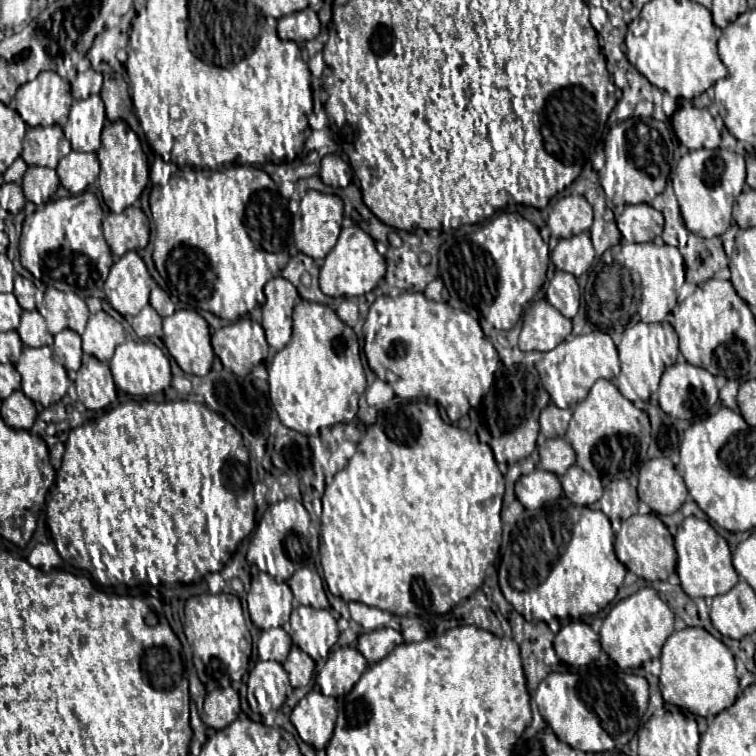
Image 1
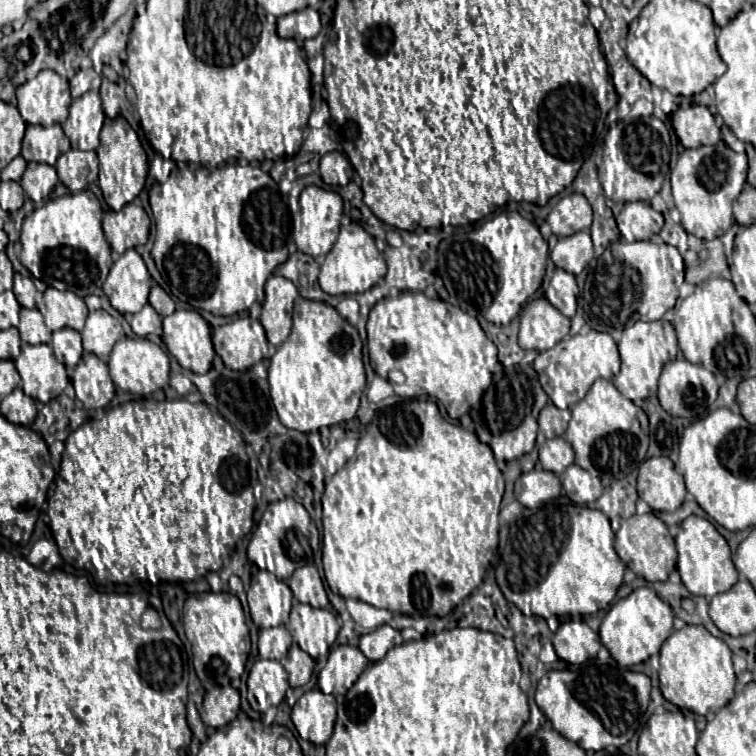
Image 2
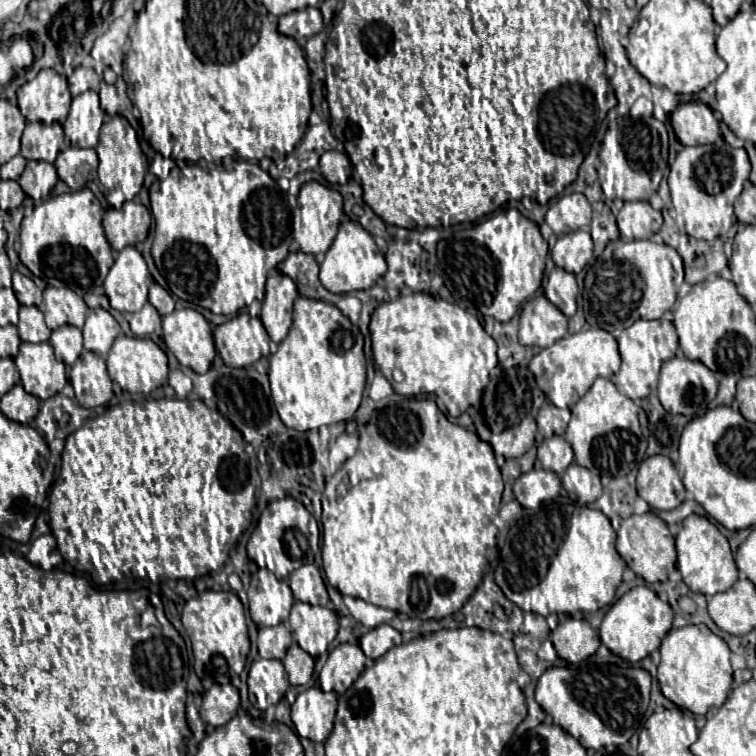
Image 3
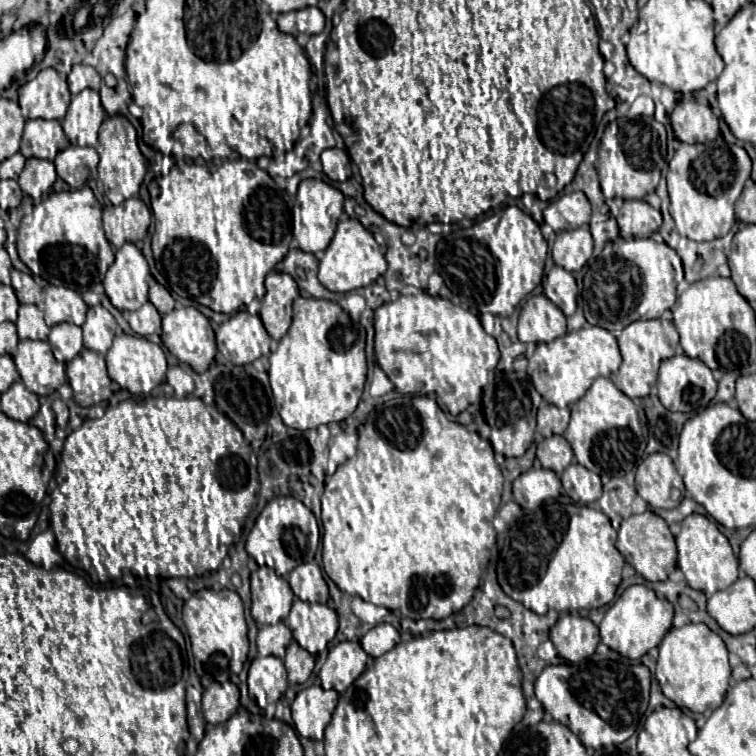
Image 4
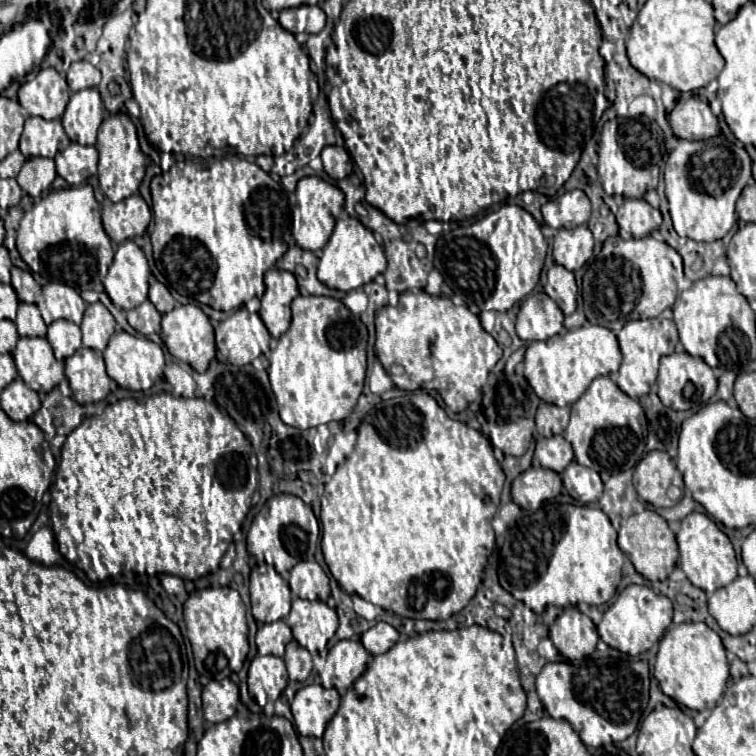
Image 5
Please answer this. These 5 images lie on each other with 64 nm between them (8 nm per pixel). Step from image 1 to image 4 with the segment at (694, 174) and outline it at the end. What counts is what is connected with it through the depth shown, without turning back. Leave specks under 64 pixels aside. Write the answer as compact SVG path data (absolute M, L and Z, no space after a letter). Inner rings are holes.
M722 138L706 144L682 144L668 168L670 214L678 234L690 240L714 240L726 236L736 224L734 202L750 178L752 162L742 146L728 146Z

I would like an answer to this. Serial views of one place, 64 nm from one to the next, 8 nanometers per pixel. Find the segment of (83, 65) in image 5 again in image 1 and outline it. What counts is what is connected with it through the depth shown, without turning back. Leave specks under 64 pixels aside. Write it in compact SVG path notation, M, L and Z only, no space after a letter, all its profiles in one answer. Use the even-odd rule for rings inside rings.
M88 68L86 72L78 74L76 80L72 82L72 96L76 100L88 98L90 94L100 94L102 90L102 74L96 72L94 68Z

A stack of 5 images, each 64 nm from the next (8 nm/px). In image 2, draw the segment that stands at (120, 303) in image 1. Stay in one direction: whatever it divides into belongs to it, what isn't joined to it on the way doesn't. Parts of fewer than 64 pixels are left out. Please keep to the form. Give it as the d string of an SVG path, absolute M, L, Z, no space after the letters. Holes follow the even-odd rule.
M136 250L124 252L104 282L104 294L120 314L136 314L148 302L150 274Z

